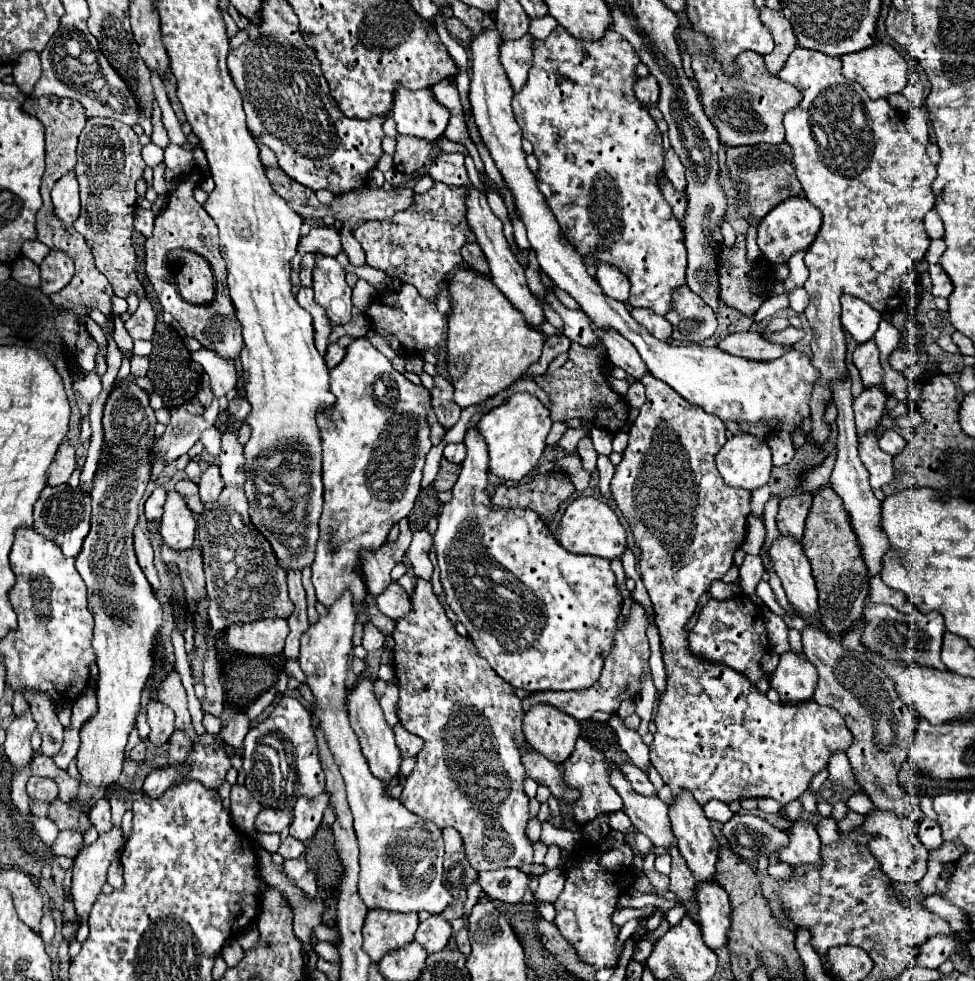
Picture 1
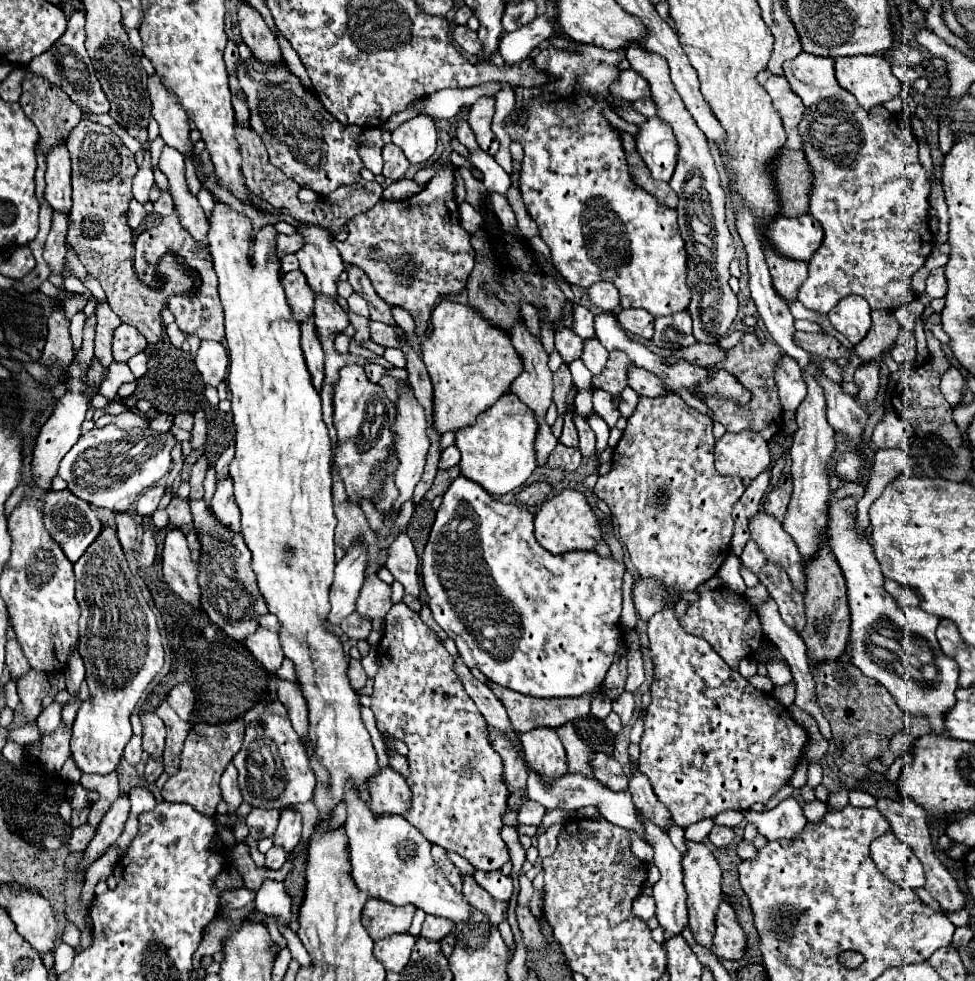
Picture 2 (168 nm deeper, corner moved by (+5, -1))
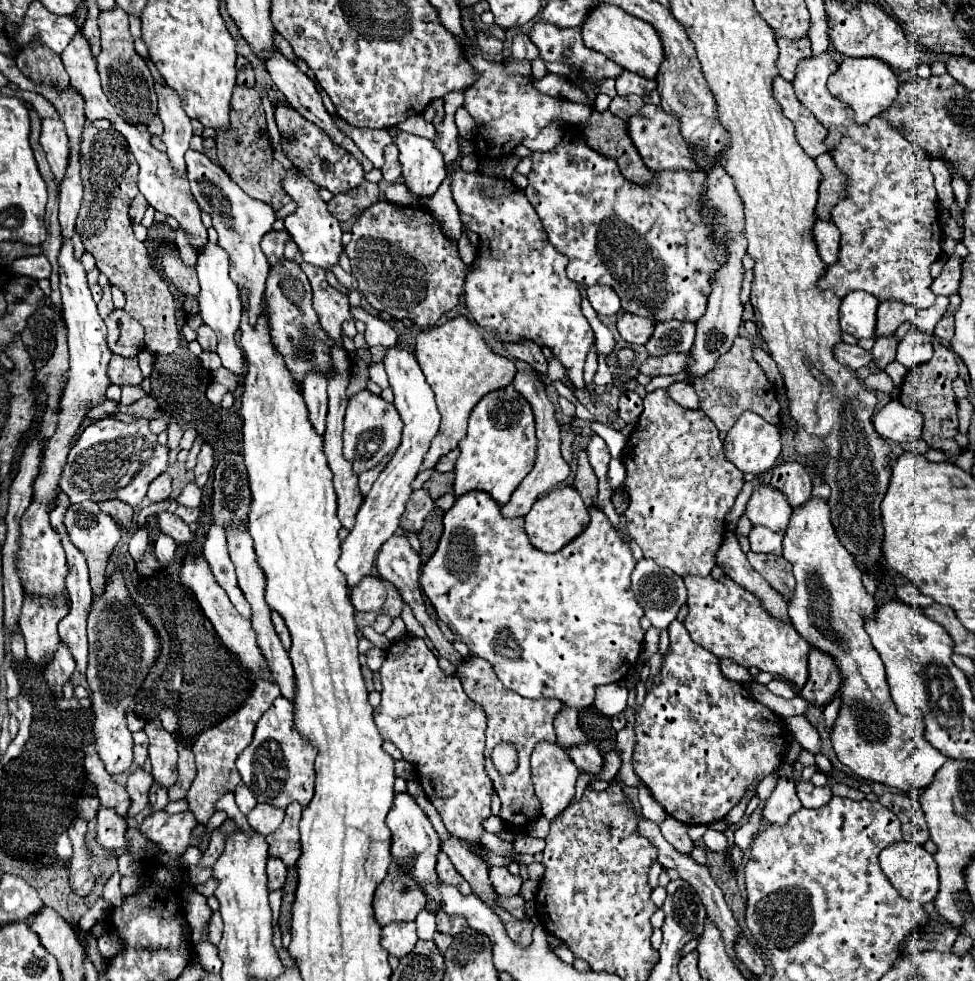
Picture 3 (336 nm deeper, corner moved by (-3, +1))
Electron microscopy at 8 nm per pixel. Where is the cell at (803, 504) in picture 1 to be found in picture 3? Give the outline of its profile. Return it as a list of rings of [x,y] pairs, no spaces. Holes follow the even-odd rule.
[[[783,462],[775,466],[771,484],[775,484],[793,508],[801,506],[811,496],[811,476],[799,462]]]

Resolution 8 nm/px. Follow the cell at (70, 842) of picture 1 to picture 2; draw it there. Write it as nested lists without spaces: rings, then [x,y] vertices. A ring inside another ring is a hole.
[[[83,824],[79,828],[73,830],[71,838],[69,838],[69,850],[71,852],[81,852],[83,848],[87,848],[87,840],[91,840],[91,834],[95,834],[95,828],[89,824]]]

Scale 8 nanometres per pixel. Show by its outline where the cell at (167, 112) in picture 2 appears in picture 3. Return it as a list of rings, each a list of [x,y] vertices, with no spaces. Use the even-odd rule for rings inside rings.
[[[189,150],[185,154],[185,164],[195,202],[203,212],[207,212],[213,218],[213,228],[219,234],[219,246],[229,254],[229,268],[231,268],[229,276],[239,290],[247,290],[247,314],[251,326],[255,326],[257,318],[263,314],[261,302],[265,292],[265,280],[271,268],[265,254],[259,248],[259,242],[263,234],[271,230],[275,222],[275,210],[245,194],[239,186],[235,186],[235,182],[227,176],[227,172],[219,164],[211,162],[205,154]]]

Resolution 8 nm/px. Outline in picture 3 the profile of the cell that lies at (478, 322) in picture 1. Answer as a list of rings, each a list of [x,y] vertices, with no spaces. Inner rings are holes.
[[[465,316],[453,318],[437,328],[421,330],[415,342],[415,358],[427,378],[427,384],[435,392],[435,402],[441,414],[439,432],[433,438],[429,452],[425,454],[423,466],[419,468],[419,472],[423,472],[433,468],[445,452],[457,448],[459,440],[465,438],[467,414],[471,414],[475,402],[479,402],[483,394],[489,394],[495,388],[511,384],[515,378],[515,364],[509,358],[493,354],[487,348],[485,340],[479,336],[477,326],[471,324]]]

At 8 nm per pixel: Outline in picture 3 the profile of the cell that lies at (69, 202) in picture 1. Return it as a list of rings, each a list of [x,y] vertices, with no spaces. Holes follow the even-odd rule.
[[[43,118],[39,142],[47,154],[47,162],[51,166],[51,172],[55,174],[55,180],[61,182],[69,156],[69,142],[63,130],[63,122],[59,122],[59,118]]]

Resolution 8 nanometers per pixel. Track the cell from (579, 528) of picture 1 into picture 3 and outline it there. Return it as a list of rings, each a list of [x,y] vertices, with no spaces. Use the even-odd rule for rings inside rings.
[[[559,486],[541,496],[525,516],[525,534],[529,542],[541,552],[561,550],[571,538],[577,538],[583,532],[583,526],[587,526],[587,506],[583,504],[579,492],[567,486]]]

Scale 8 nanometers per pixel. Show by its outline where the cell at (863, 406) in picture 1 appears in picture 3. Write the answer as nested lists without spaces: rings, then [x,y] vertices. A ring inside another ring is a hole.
[[[891,334],[891,336],[877,336],[875,338],[875,344],[871,348],[871,354],[875,358],[875,364],[885,368],[887,364],[891,364],[895,360],[895,350],[897,350],[897,338]]]

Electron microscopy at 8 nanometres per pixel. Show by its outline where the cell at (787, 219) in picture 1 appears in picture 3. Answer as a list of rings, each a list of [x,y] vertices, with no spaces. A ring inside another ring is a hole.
[[[817,220],[815,228],[813,228],[813,236],[815,236],[817,248],[819,248],[821,260],[827,266],[837,264],[837,260],[839,260],[839,230],[837,230],[837,226],[833,222]]]

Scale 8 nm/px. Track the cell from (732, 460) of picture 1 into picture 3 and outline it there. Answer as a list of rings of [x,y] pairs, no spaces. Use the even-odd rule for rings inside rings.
[[[743,412],[739,416],[739,420],[733,424],[733,428],[727,432],[725,438],[725,456],[727,460],[731,460],[741,472],[753,472],[755,476],[767,472],[775,460],[781,454],[781,436],[779,436],[779,428],[765,422],[759,414],[755,412]]]

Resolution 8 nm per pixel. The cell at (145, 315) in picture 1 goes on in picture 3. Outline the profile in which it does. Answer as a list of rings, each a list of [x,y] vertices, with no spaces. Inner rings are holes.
[[[113,356],[109,360],[107,376],[109,376],[109,382],[115,386],[125,386],[125,384],[139,386],[143,380],[137,360],[135,358],[119,358],[119,356]]]

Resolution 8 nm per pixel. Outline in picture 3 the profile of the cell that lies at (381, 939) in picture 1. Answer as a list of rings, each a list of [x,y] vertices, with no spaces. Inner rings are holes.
[[[389,872],[375,890],[375,920],[385,926],[387,922],[413,922],[425,908],[425,894],[411,878],[399,878]]]

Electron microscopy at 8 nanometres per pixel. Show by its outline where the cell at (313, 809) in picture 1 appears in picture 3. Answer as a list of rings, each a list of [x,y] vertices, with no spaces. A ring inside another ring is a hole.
[[[291,802],[285,808],[285,820],[281,826],[267,836],[269,856],[283,860],[287,868],[293,868],[299,858],[299,818],[301,818],[299,802]]]

